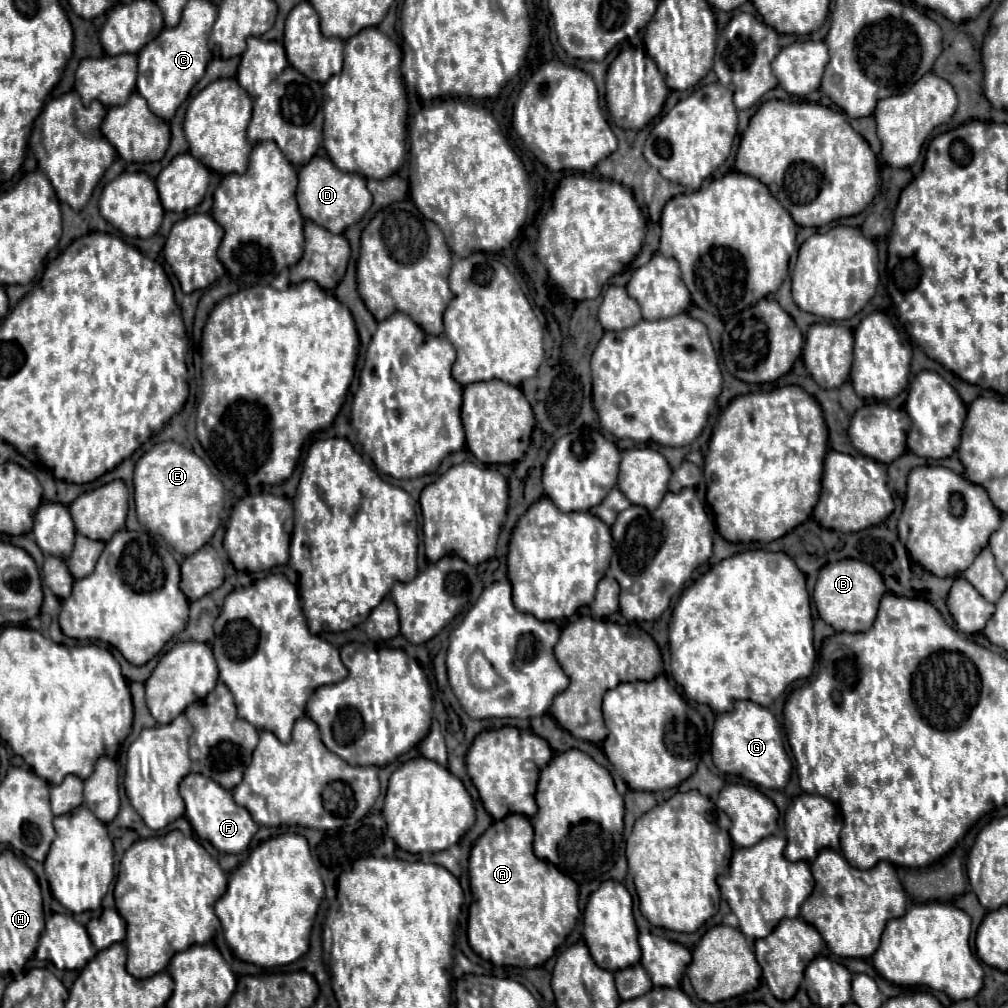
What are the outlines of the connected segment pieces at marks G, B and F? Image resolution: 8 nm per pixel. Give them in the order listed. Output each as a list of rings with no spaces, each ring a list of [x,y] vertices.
[[[749,700],[735,702],[735,710],[729,714],[719,714],[711,734],[711,754],[713,764],[727,774],[741,776],[761,788],[781,790],[789,782],[791,760],[783,747],[780,725],[775,716]]]
[[[841,560],[829,566],[823,566],[815,584],[813,600],[823,622],[833,626],[837,632],[865,632],[873,626],[879,600],[887,592],[881,574],[873,566],[861,560]]]
[[[201,774],[185,776],[179,790],[181,790],[181,796],[187,806],[185,816],[191,822],[191,826],[199,838],[209,840],[213,844],[213,848],[217,848],[219,852],[225,852],[225,854],[241,854],[249,846],[249,842],[255,836],[255,832],[259,830],[259,826],[253,822],[251,814],[245,808],[239,808],[235,804],[229,790],[225,790],[223,786],[219,786],[217,782],[213,782],[211,778],[205,778]]]

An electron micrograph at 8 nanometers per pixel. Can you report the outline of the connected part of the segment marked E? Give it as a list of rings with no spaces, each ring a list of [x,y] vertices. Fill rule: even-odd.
[[[161,442],[145,452],[135,466],[135,506],[139,522],[153,534],[161,536],[179,554],[193,554],[205,546],[219,526],[219,508],[223,510],[223,484],[211,474],[207,464],[193,452],[177,442]]]

